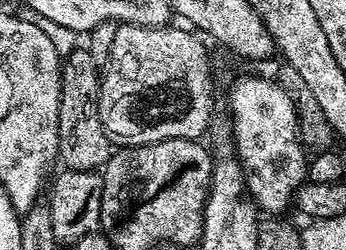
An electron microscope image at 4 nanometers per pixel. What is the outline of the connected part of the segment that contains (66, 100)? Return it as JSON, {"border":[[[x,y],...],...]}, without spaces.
{"border":[[[77,48],[62,62],[60,71],[60,130],[58,133],[58,158],[69,170],[96,172],[108,163],[114,153],[114,142],[100,119],[100,79],[92,54]]]}

